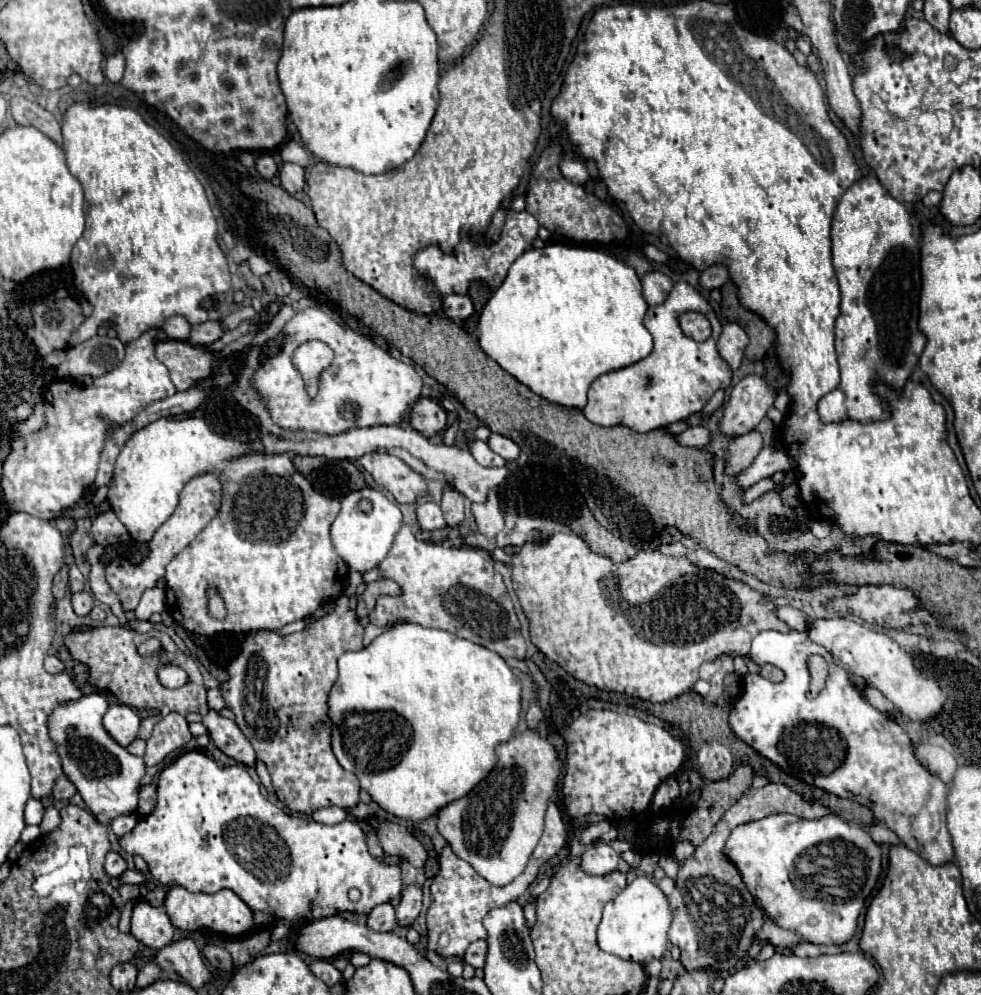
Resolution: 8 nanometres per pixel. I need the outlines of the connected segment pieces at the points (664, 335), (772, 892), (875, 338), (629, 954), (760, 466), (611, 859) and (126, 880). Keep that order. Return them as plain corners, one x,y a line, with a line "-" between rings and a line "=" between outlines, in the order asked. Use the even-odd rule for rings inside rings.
677,282
667,296
667,302
653,306
645,314
645,328
653,336
653,352
621,370
599,376
589,388
589,402
583,408
587,420
599,426
627,426
635,432
649,432
691,418
701,412
703,402
717,390
731,386
731,370
717,354
717,338
721,324
707,304
707,300
693,290
687,282
-
679,312
701,312
713,328
713,334
705,342
695,342
679,330
=
777,814
747,826
737,826
727,840
725,854
739,866
747,890
755,896
765,914
777,926
793,930
813,944
845,944
857,928
865,900
871,896
881,872
881,848
861,828
847,824
843,818
829,814
817,822
793,814
=
867,176
855,182
841,198
831,226
833,266
841,288
841,312
835,322
835,346
841,366
841,384
819,402
819,416
823,422
837,422
853,418
859,422
881,420
887,416
885,404
873,394
871,382
883,382
893,388
903,388
919,354
925,346
925,336
917,328
919,314
919,242
913,238
909,214
901,202
891,198
877,178
=
637,876
631,884
627,884
627,888
617,898
607,902
603,910
603,920
597,930
599,948
619,958
647,964
653,958
661,958
663,952
667,950
669,926
671,926
669,898
655,880
651,880
649,876
=
767,446
767,448
763,448
759,452
759,456
755,458
755,462
747,470
743,470
741,474
735,476
737,478
737,486
741,490
749,490
759,480
769,478
769,476
773,476
779,470
789,470
793,466
795,466
795,462
783,450
=
597,844
591,846
583,856
581,856
581,870
591,876
605,876
609,872
617,870
617,860
619,854
607,846
607,844
=
127,870
119,880
121,880
123,884
137,884
137,886
145,884
145,886
149,886
147,876
145,876
143,872
139,872
139,870

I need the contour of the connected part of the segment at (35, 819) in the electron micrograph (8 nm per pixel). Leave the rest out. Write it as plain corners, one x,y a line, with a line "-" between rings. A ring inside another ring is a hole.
31,798
31,800
27,802
27,806
25,806
25,822
27,822
27,824
41,824
43,812
45,812
43,804
41,804
37,798

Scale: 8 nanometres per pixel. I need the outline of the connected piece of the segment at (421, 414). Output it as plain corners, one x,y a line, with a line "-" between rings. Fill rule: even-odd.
431,398
417,400
411,408
409,419
412,427
427,438
447,428
447,412

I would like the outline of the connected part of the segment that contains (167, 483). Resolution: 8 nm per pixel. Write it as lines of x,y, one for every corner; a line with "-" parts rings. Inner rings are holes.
161,418
149,426
145,426
143,430
137,430
129,442
125,444
125,448
121,450
117,462
115,462
115,472
113,472
113,484
111,484
111,490
109,490
109,504
111,508
119,514
119,520
123,522
123,526
129,530
131,538
135,542
148,542
151,540
153,534
162,526
162,524
173,514
178,503
181,490
185,488
185,484
193,478
193,476
199,476
199,474
215,474
221,482
221,488
223,488
223,498
221,498
221,508
217,512
217,516
209,522
209,528
203,528
203,532
197,534
197,538
183,550
179,552
175,558
166,567
165,580
167,580
167,612
173,616
173,620
183,626
185,630
189,632
195,632
195,634
201,634
201,636
213,636
217,632
261,632
261,630
279,630
283,628
285,624
289,622
295,622
295,620
303,620
311,614
315,614
325,602
333,600
335,596
341,596
343,588
345,588
345,582
347,582
347,574
349,574
349,568
347,564
337,556
333,544
331,544
331,536
329,536
329,528
333,524
333,520
337,518
339,514
339,500
335,498
327,498
319,492
313,490
313,486
305,480
303,474
299,474
293,466
293,455
290,453
283,454
267,454
263,452
262,443
259,439
250,440
247,442
240,442
235,439
226,438
221,434
215,434
205,420
201,418
185,418
185,420
167,420
167,418
-
209,590
217,590
217,594
221,594
223,598
223,604
227,608
227,616
223,620
217,620
209,614
209,602
205,602
207,598
207,592

